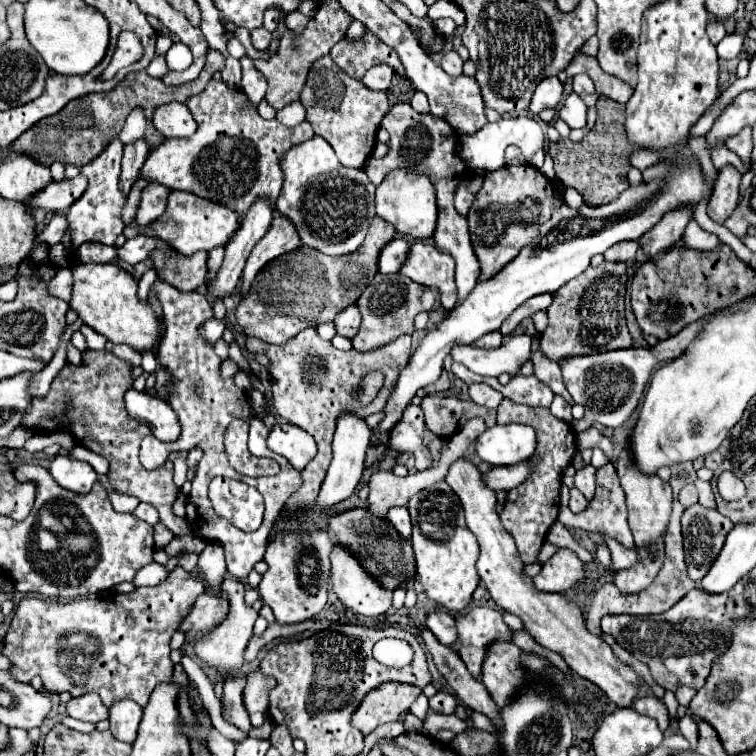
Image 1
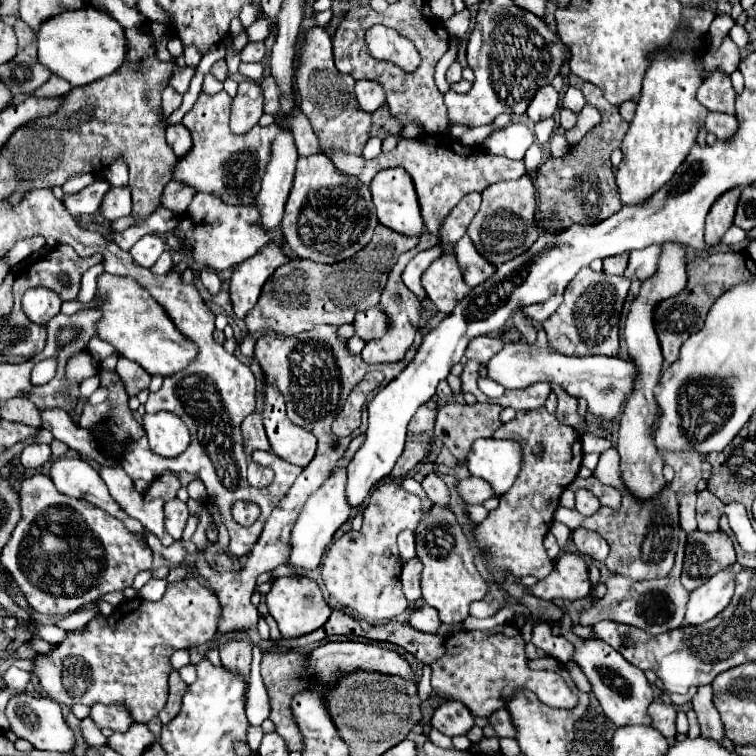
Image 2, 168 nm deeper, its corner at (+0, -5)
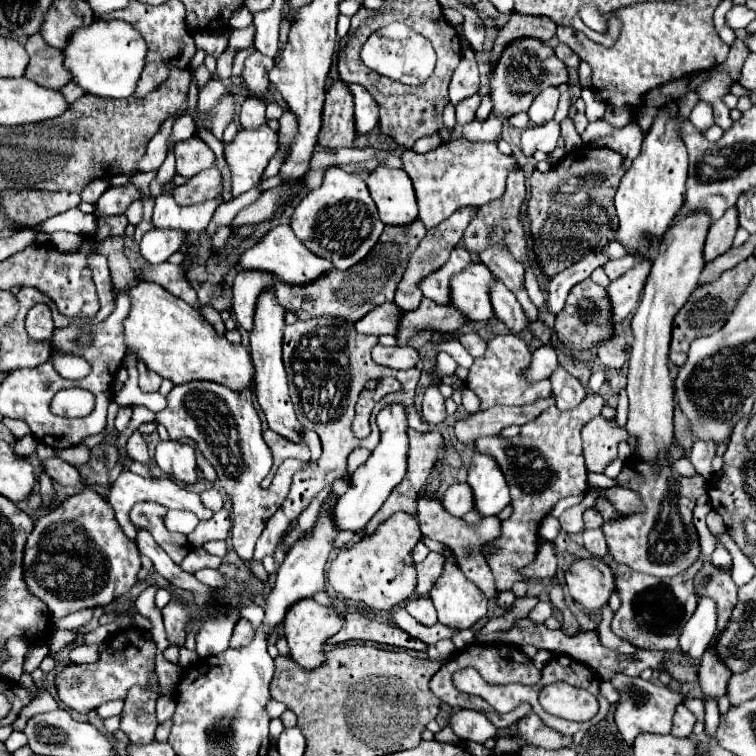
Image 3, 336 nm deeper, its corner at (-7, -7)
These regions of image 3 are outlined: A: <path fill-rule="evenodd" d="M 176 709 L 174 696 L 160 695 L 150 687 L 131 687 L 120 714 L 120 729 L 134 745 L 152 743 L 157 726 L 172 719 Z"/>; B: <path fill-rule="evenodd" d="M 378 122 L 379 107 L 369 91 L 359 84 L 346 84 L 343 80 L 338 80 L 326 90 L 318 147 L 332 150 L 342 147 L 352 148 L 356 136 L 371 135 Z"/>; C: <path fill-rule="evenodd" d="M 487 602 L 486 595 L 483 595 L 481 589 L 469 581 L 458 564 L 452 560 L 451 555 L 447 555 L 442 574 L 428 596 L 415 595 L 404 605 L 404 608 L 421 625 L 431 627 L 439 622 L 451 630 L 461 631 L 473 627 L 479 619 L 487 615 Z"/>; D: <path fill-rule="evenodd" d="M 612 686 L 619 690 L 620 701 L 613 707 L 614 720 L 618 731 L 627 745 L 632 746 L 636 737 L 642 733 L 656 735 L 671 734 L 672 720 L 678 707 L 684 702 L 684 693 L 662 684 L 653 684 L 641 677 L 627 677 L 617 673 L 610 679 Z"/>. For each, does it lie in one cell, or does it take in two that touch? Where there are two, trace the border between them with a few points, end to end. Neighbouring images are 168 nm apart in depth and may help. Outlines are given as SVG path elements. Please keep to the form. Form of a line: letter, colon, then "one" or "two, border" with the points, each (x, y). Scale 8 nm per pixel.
A: two, border (160, 696), (155, 702), (155, 716), (159, 724)
B: two, border (347, 84), (346, 86), (353, 104), (354, 131), (356, 135)
C: two, border (427, 596), (434, 606), (438, 621)
D: one

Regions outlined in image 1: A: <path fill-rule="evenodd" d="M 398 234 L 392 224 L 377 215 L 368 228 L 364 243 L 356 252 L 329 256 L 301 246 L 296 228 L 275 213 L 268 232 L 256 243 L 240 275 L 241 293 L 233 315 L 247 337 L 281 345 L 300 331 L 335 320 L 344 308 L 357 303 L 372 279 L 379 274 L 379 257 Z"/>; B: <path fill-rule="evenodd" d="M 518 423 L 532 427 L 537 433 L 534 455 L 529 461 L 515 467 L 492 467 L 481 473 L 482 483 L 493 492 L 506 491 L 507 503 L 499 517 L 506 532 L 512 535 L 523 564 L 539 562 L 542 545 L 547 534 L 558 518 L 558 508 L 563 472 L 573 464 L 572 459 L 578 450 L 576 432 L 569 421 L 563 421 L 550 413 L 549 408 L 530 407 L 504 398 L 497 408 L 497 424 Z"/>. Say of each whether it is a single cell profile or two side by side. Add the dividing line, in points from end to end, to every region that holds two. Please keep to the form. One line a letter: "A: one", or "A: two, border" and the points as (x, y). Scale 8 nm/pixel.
A: two, border (301, 246), (272, 259), (255, 276), (248, 292), (239, 298)
B: two, border (529, 461), (528, 475), (509, 493)

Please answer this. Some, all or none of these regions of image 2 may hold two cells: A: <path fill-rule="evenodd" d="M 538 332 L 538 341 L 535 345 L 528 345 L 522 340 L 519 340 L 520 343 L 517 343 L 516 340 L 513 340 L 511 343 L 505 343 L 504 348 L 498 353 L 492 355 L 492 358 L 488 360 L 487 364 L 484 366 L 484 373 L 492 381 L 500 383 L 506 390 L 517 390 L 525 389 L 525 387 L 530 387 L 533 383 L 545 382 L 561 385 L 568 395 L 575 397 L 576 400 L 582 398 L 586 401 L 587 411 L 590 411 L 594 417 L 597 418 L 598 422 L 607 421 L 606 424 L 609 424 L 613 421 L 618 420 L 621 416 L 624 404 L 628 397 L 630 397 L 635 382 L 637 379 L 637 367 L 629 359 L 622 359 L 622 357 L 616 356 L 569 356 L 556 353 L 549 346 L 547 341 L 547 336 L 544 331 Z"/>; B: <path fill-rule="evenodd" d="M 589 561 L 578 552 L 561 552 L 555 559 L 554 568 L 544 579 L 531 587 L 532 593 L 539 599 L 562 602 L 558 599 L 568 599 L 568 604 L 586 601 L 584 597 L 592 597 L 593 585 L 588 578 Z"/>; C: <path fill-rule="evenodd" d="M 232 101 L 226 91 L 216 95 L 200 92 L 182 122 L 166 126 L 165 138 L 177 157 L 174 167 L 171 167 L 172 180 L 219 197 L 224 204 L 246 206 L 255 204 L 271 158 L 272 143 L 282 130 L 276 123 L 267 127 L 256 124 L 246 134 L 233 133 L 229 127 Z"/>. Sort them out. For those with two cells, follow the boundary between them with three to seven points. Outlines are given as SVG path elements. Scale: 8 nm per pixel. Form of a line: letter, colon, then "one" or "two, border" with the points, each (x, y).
A: one
B: one
C: two, border (181, 122), (190, 134), (191, 144), (187, 151), (177, 158)

